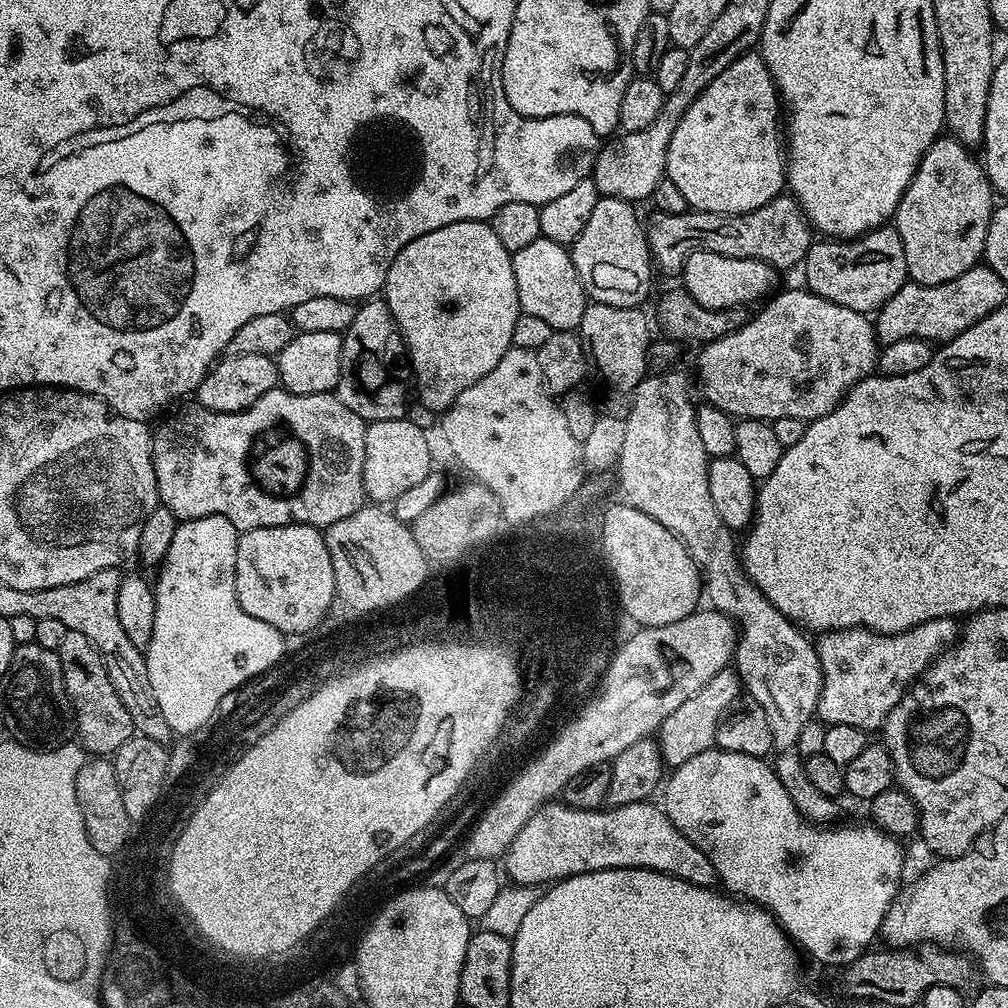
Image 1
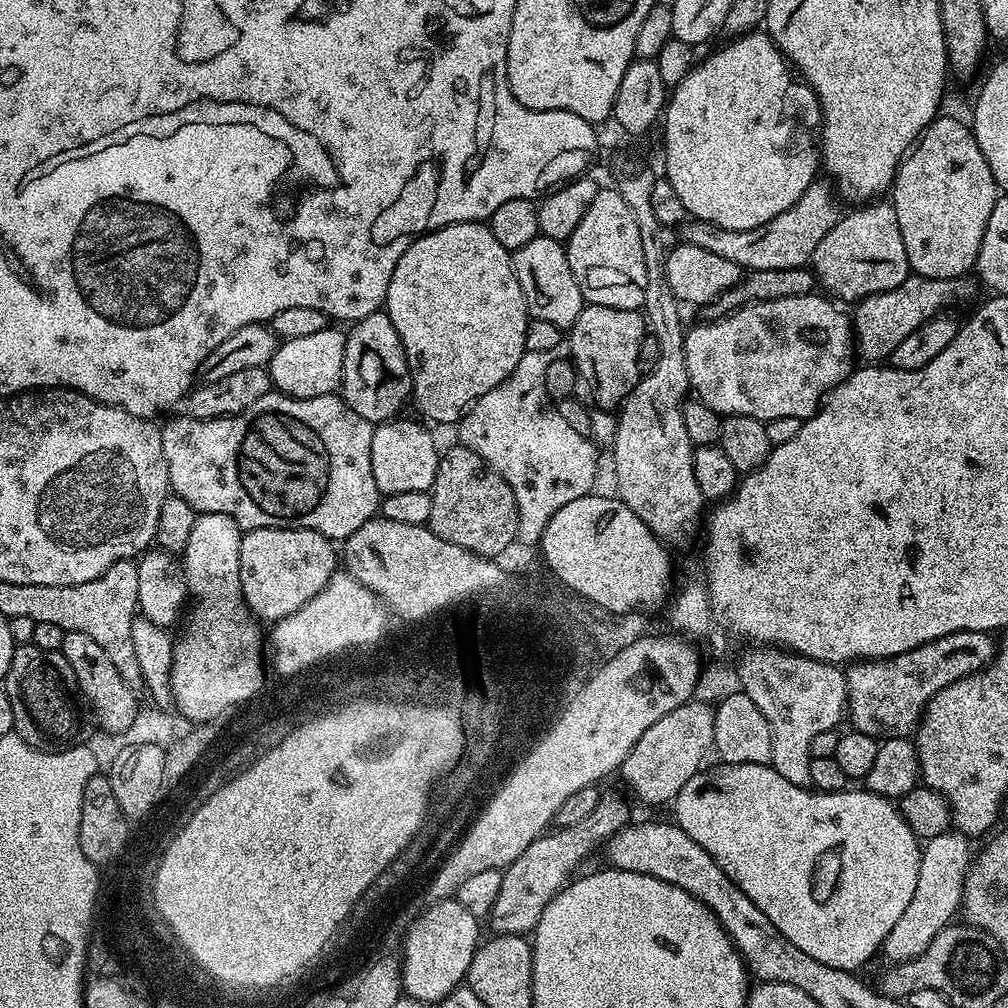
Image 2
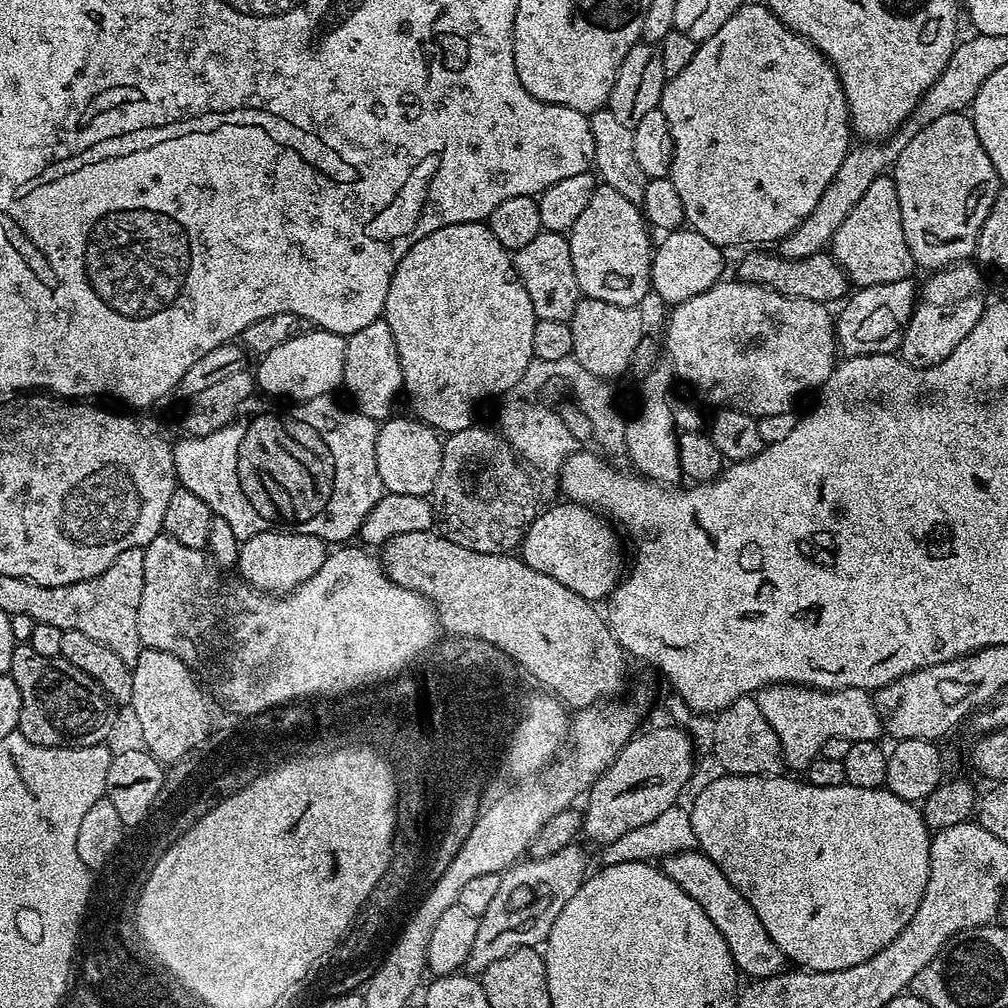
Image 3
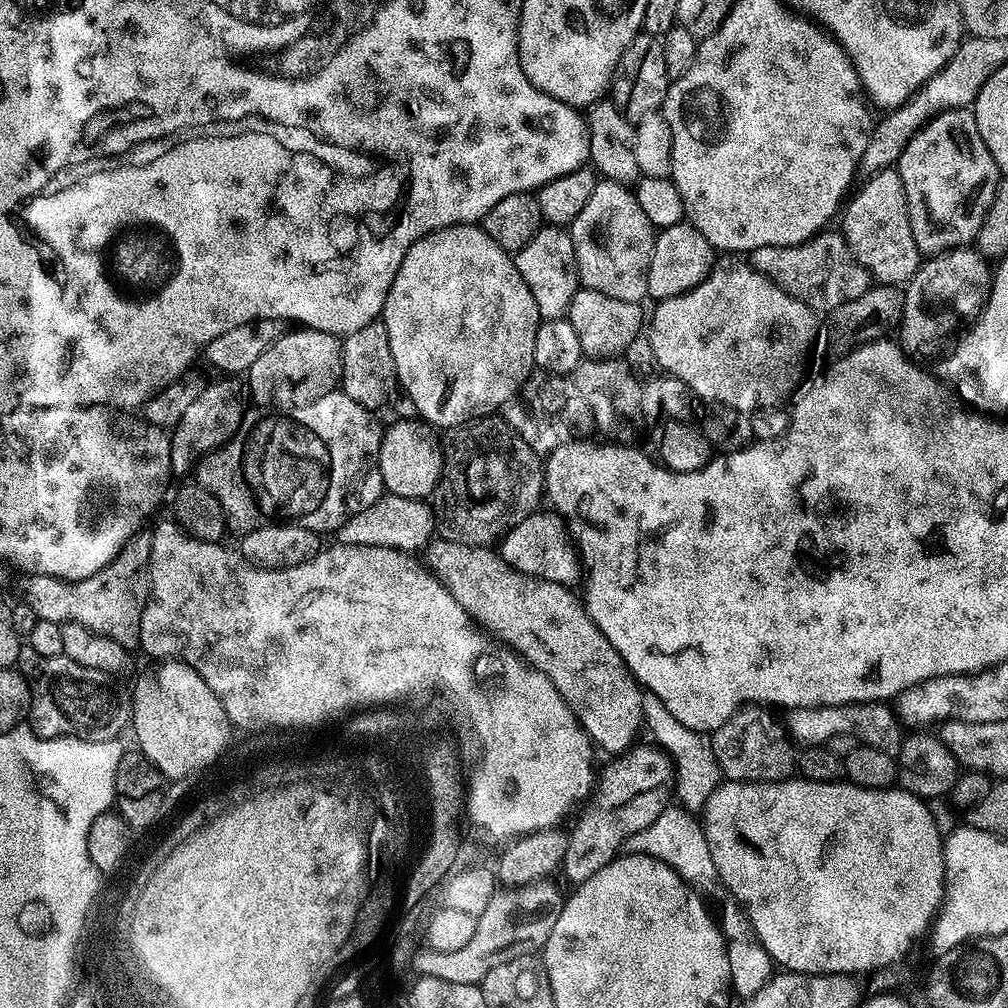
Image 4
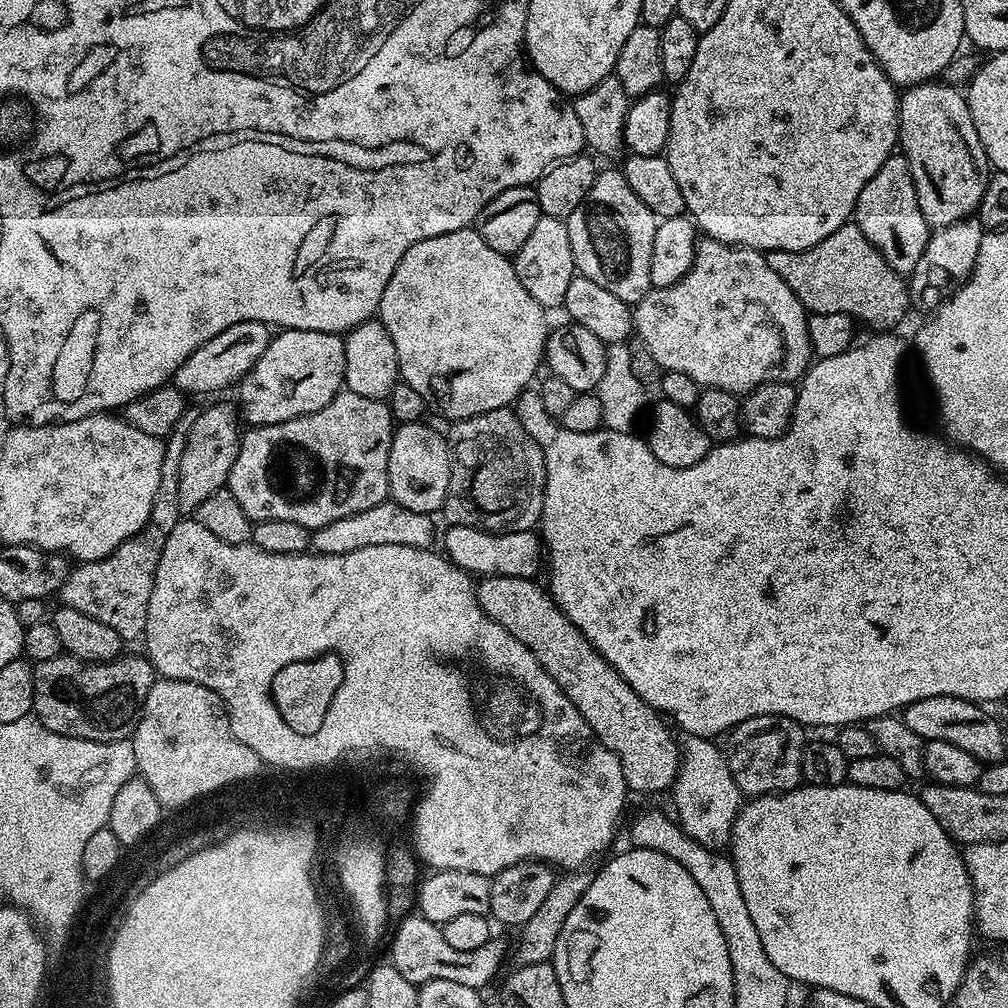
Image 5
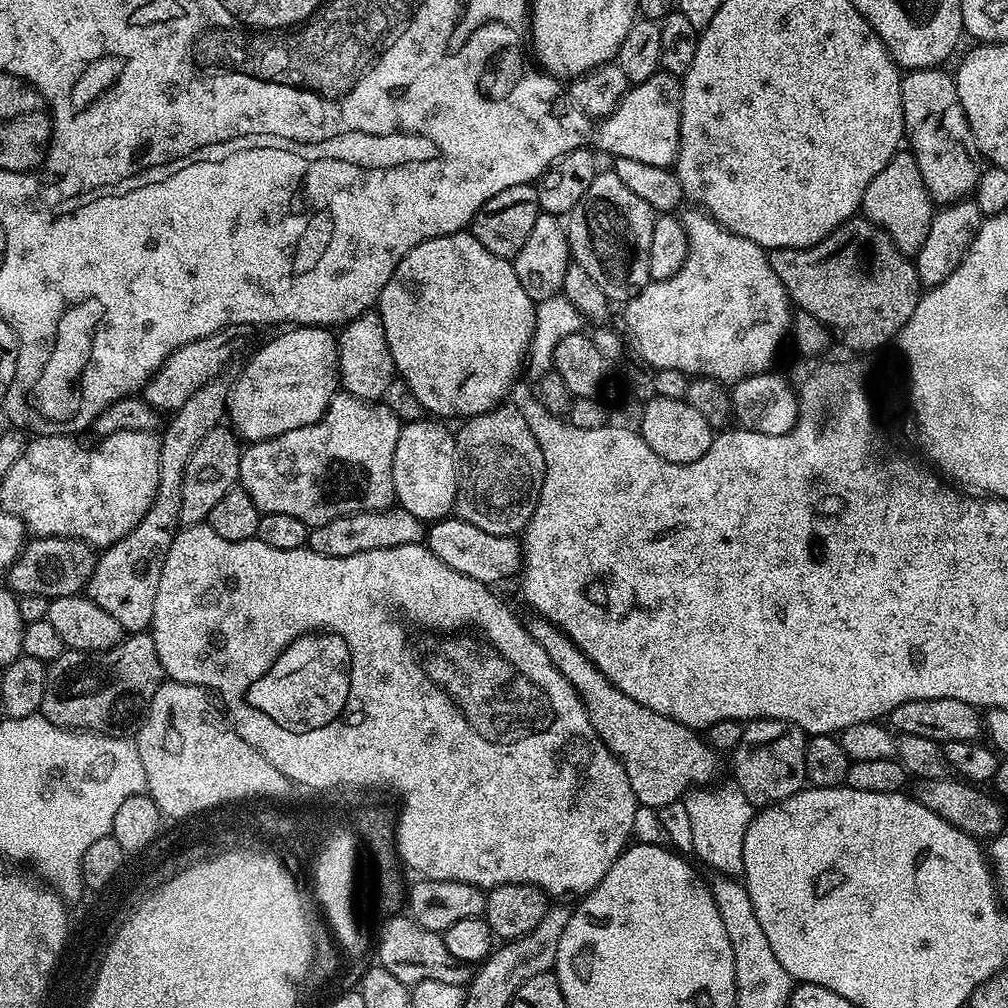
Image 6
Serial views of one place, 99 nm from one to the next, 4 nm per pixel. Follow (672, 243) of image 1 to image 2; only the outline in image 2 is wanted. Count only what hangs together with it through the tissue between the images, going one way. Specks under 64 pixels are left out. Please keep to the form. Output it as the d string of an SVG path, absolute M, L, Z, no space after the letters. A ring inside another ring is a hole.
M823 179L813 180L806 194L802 194L802 198L798 198L790 210L782 210L778 218L770 218L770 222L754 230L726 230L701 220L692 220L683 225L683 243L702 246L702 250L710 250L710 254L718 254L718 258L730 258L730 262L748 272L803 268L811 261L818 242L822 242L822 238L834 230L842 215L837 189Z

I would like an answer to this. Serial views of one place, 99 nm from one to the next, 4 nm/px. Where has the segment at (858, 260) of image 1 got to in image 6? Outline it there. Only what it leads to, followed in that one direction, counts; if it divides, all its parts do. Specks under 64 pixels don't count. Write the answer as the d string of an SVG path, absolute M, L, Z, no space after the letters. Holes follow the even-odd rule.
M911 151L897 152L878 174L874 174L874 182L866 186L866 194L860 203L864 219L871 224L886 229L890 238L905 254L914 254L926 242L926 234L930 230L930 222L934 215L934 201L926 182L922 178L922 170L918 170L918 162Z

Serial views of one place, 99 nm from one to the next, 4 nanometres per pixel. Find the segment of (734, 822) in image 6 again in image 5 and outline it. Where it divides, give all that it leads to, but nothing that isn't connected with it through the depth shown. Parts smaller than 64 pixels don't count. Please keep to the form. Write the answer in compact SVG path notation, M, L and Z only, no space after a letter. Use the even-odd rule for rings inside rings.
M681 735L678 740L680 749L680 768L676 771L676 780L670 789L672 804L676 807L675 819L694 842L713 850L724 850L729 847L732 838L732 827L742 807L742 793L734 774L730 774L728 757L709 737Z

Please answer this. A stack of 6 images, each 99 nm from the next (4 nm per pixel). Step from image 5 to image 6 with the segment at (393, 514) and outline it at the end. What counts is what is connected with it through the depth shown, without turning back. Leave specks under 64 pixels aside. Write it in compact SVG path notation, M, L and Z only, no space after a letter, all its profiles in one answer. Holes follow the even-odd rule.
M393 506L385 512L359 512L339 516L330 522L313 527L308 533L307 547L327 556L362 554L366 550L386 550L394 546L419 544L425 539L426 524L404 508Z

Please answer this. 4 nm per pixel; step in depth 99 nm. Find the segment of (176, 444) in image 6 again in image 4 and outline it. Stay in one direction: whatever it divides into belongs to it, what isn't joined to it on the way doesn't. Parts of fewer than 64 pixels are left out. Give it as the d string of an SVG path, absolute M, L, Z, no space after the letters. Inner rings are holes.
M134 535L106 567L98 570L98 574L90 574L90 578L59 580L53 576L29 575L22 596L23 603L33 608L37 620L59 625L78 622L96 634L114 638L114 642L129 650L135 649L140 642L142 614L148 605L148 563L151 558L151 535Z

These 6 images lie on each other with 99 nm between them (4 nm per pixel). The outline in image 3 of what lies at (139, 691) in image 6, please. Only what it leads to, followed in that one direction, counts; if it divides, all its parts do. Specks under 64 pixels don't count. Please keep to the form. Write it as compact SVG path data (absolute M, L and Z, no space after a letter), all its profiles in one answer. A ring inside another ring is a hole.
M17 644L12 655L12 680L22 694L19 732L38 746L85 748L105 743L112 732L113 701L90 674L78 670L63 656L45 658L30 645Z

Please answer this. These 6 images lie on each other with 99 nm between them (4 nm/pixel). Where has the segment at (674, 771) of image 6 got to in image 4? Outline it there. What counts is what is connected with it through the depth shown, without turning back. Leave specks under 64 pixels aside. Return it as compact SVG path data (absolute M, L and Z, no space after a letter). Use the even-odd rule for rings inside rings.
M437 539L435 542L428 545L426 555L428 555L428 560L426 559L427 567L431 568L432 571L443 580L444 584L447 585L450 592L454 594L458 606L462 606L464 611L467 612L477 624L487 629L499 643L511 648L525 664L538 669L539 672L546 674L550 678L550 682L556 687L558 694L562 694L562 698L570 706L570 710L576 715L578 722L586 730L586 734L591 738L593 745L595 745L601 753L604 751L614 752L612 754L624 754L637 743L636 735L639 734L640 728L642 732L642 729L645 727L644 711L642 710L644 692L640 685L637 684L635 678L632 677L632 671L628 669L626 662L622 662L618 650L614 650L614 646L610 646L606 634L602 634L602 630L598 630L598 626L594 626L594 622L589 618L586 609L584 609L583 599L581 599L577 593L575 596L575 594L572 593L573 589L571 587L555 584L549 580L539 580L533 576L522 574L509 566L501 556L488 546L475 548L474 546L466 546L465 544L459 544L458 542Z

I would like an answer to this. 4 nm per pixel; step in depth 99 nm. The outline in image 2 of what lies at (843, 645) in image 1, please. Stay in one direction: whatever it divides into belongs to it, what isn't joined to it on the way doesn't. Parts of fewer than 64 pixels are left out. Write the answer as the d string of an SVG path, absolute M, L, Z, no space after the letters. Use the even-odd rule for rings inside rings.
M955 632L938 638L934 642L920 644L906 654L891 656L889 660L865 660L853 663L846 672L848 677L846 712L850 720L852 716L851 727L857 732L877 738L911 737L923 717L925 708L931 703L932 697L946 690L946 686L983 670L995 658L997 647L997 641L987 632Z

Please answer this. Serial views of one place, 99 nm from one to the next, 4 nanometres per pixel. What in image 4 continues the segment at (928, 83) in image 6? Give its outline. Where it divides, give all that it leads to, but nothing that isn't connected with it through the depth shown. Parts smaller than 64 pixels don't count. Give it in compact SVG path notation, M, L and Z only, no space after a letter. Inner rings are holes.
M951 108L948 112L939 112L923 128L919 128L914 138L910 138L906 150L902 150L898 161L898 171L902 178L902 186L906 186L906 206L910 210L910 230L914 234L914 242L921 254L949 252L952 248L971 245L982 226L982 218L986 218L986 210L990 210L990 202L994 202L994 190L1000 185L1002 179L994 158L990 158L990 150L986 150L986 142L982 142L982 134L978 134L976 113L968 108Z

